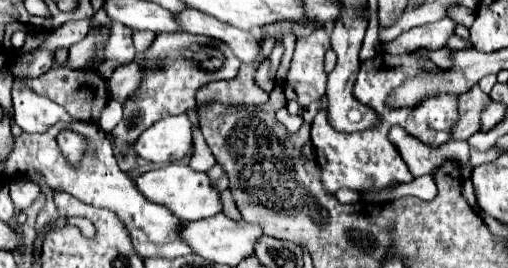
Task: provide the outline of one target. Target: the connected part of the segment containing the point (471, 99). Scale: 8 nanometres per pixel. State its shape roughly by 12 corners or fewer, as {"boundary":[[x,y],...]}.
{"boundary":[[473,86],[459,100],[451,140],[467,140],[481,128],[489,96]]}

